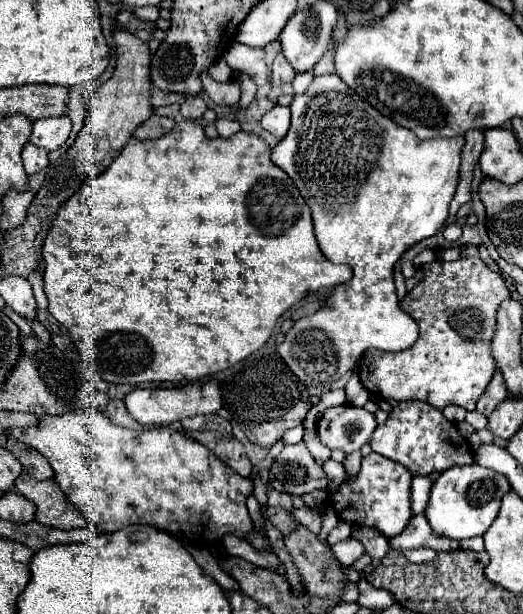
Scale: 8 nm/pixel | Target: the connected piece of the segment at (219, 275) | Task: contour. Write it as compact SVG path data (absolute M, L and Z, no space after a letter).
M183 120L183 122L179 122L179 124L173 128L173 132L169 132L169 134L165 134L165 136L161 136L161 138L157 138L157 140L145 140L145 142L141 142L141 140L137 140L137 138L131 138L131 140L127 142L127 146L121 150L121 154L111 162L111 166L109 166L103 174L99 174L99 176L95 176L95 178L91 178L91 180L85 180L85 182L81 184L81 188L77 190L77 194L71 196L71 200L67 200L67 204L63 204L63 208L59 210L53 228L49 230L49 234L47 234L47 238L45 238L43 258L45 258L45 274L43 274L43 280L45 280L45 294L47 294L47 298L49 298L49 312L69 330L69 334L71 334L71 338L73 338L77 350L95 366L95 370L99 372L99 376L101 376L103 380L115 382L115 384L143 384L143 382L155 382L155 380L157 380L157 382L163 382L163 380L169 380L169 382L187 380L191 382L197 381L199 378L203 378L203 376L209 376L209 374L223 372L223 370L231 368L233 364L245 360L249 354L257 352L257 350L269 340L269 336L271 336L271 332L273 332L275 322L279 320L279 316L281 316L283 312L287 312L293 304L297 304L303 296L307 296L309 292L315 292L315 290L319 290L319 288L325 288L325 286L343 284L343 282L351 280L351 276L353 276L353 274L351 274L351 268L349 268L347 264L333 264L333 262L329 262L329 260L323 256L323 252L321 252L319 246L317 246L315 234L313 234L313 222L311 222L311 210L309 210L309 206L305 204L303 196L301 196L299 190L295 188L293 180L291 180L279 166L275 166L275 164L271 162L271 148L269 148L259 136L249 134L249 132L237 132L237 134L231 136L231 138L213 138L213 140L211 140L211 138L205 136L203 126L201 126L199 122L193 122L193 120Z

